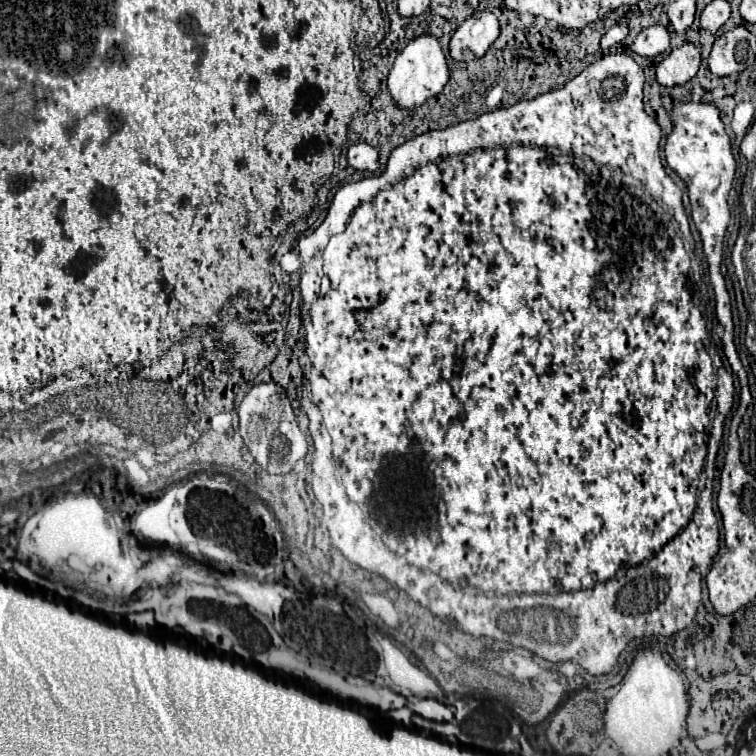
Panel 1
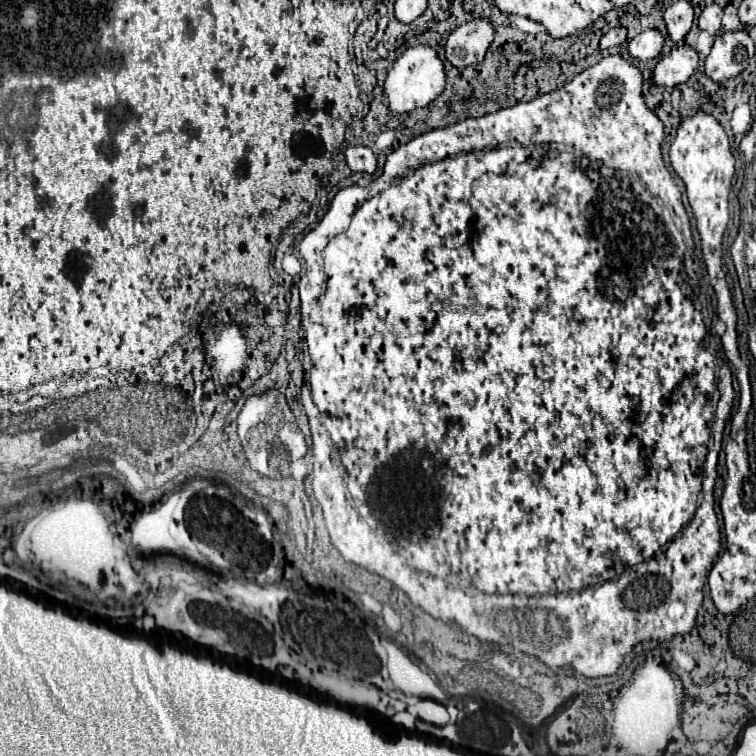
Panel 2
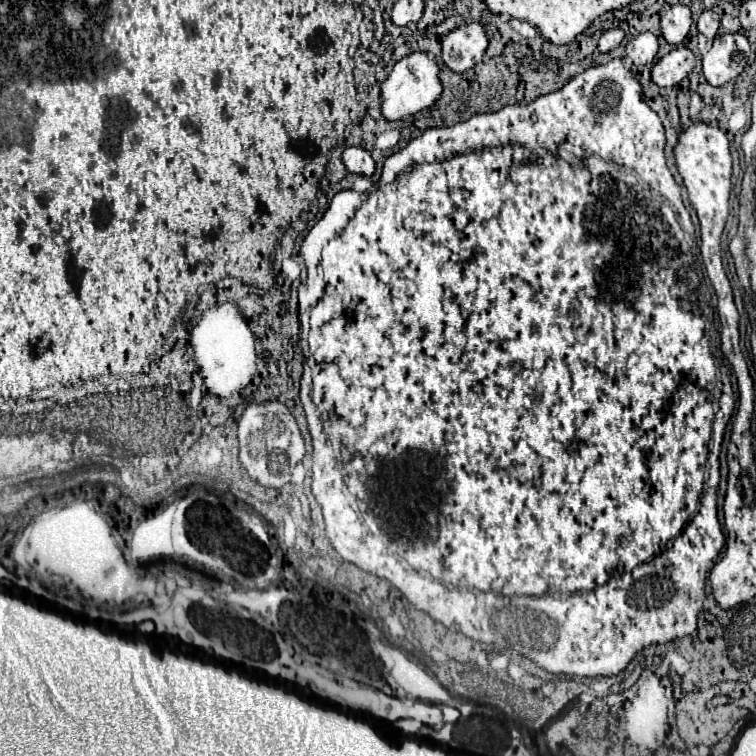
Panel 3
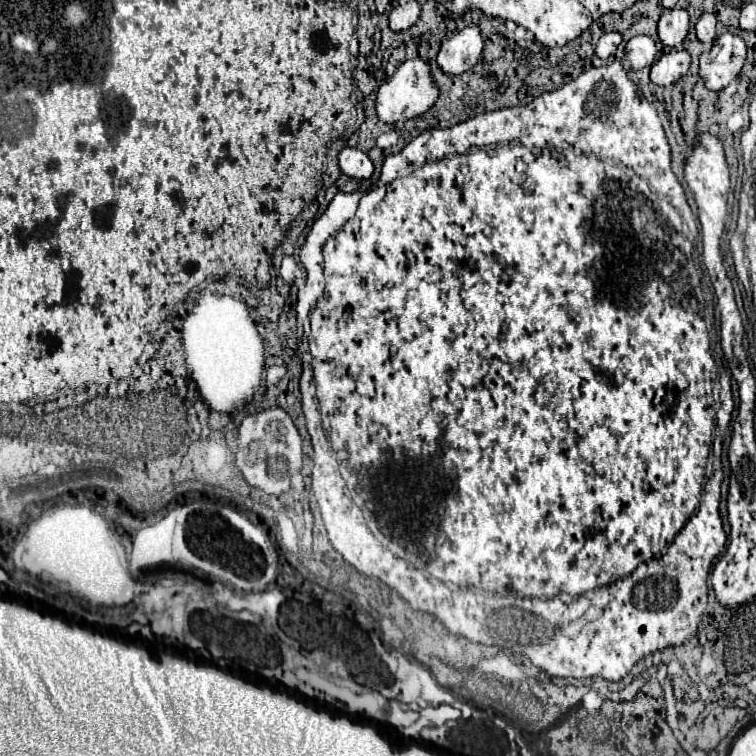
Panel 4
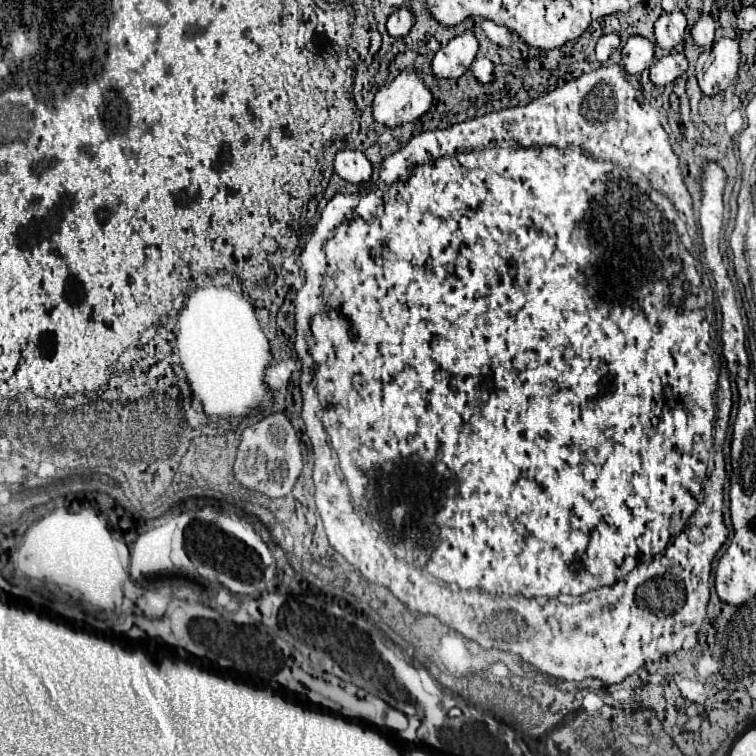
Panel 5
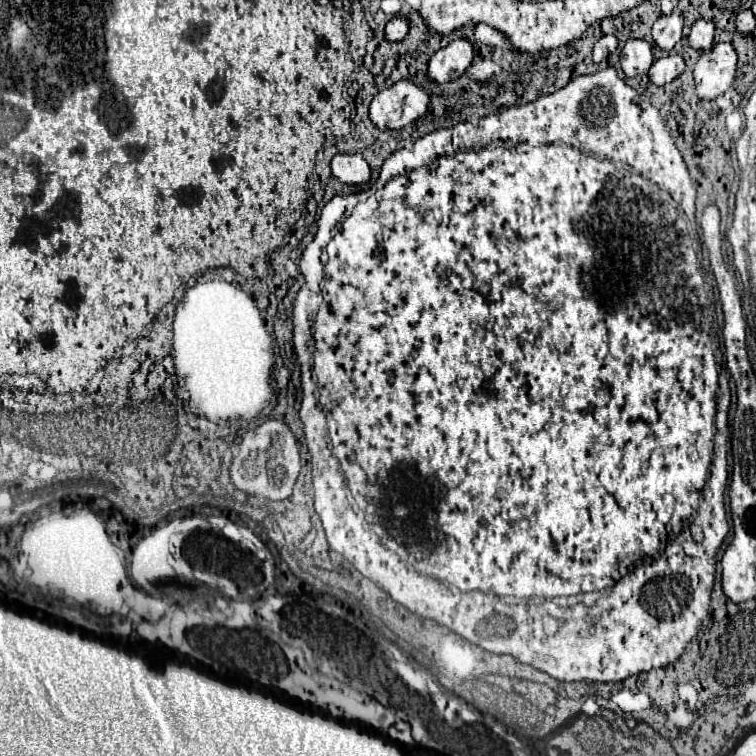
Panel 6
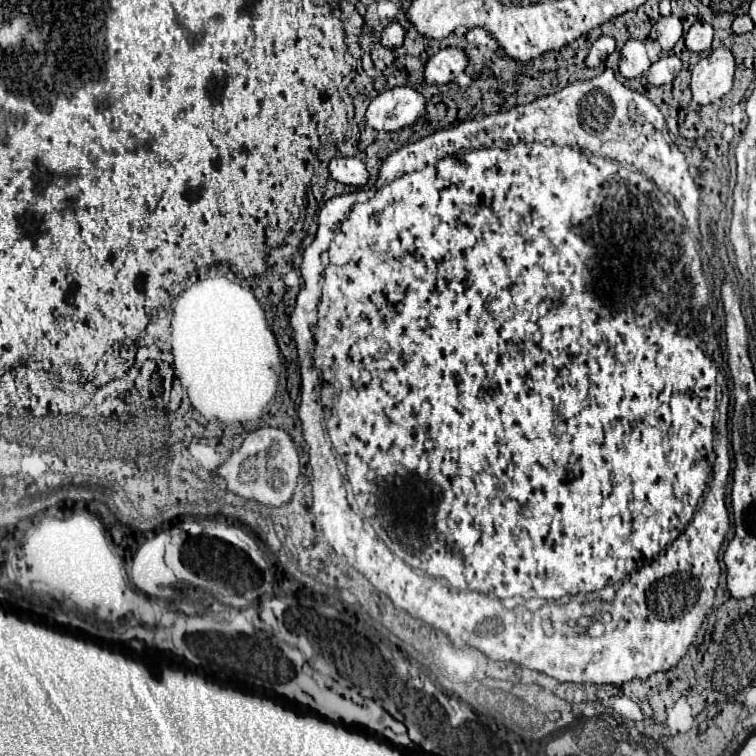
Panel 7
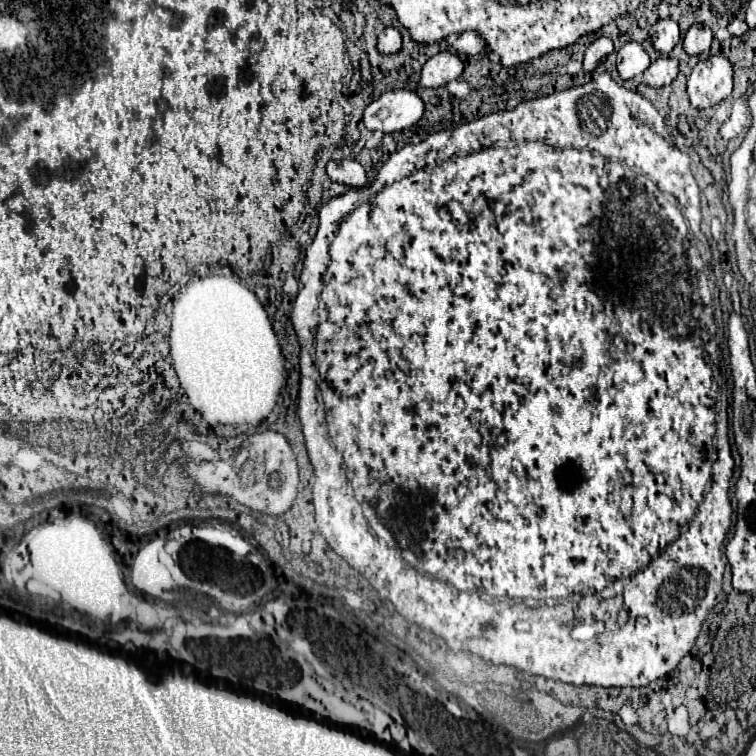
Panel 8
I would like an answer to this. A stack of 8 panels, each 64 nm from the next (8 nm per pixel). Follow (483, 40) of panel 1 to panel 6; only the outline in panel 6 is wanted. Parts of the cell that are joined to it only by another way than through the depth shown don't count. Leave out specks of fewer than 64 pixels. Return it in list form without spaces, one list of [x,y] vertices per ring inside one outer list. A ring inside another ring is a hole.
[[[458,38],[446,48],[440,48],[428,62],[428,76],[434,82],[450,82],[460,78],[474,58],[474,44],[468,38]]]

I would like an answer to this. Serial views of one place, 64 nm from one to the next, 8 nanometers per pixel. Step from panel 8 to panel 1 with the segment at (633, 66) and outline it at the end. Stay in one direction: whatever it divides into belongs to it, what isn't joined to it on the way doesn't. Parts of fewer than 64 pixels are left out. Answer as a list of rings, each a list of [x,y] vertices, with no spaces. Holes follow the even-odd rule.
[[[650,26],[650,28],[644,28],[638,38],[634,40],[634,46],[632,50],[638,54],[638,56],[646,56],[646,58],[654,58],[658,54],[662,54],[666,48],[670,46],[670,30],[666,26]]]

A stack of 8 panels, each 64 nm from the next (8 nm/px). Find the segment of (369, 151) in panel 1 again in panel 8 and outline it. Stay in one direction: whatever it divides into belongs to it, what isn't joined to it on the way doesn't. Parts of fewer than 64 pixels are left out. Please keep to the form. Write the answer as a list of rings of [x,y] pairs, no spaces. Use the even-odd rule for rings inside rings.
[[[354,158],[330,160],[326,166],[326,172],[328,172],[332,182],[340,182],[340,184],[346,184],[352,188],[362,188],[368,182],[366,170]]]

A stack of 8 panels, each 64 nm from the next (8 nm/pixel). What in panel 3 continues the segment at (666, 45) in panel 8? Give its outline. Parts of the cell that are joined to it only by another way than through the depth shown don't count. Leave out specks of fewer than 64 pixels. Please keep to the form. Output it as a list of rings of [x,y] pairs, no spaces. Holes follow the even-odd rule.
[[[674,4],[662,14],[662,36],[668,44],[682,44],[692,26],[692,12],[684,4]]]

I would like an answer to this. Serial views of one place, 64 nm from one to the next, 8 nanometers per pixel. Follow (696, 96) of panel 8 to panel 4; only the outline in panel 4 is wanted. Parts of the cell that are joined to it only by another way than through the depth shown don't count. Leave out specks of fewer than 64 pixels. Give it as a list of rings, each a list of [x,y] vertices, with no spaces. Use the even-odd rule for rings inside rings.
[[[730,32],[718,36],[710,52],[700,56],[700,78],[710,90],[726,88],[746,62],[746,42]]]

